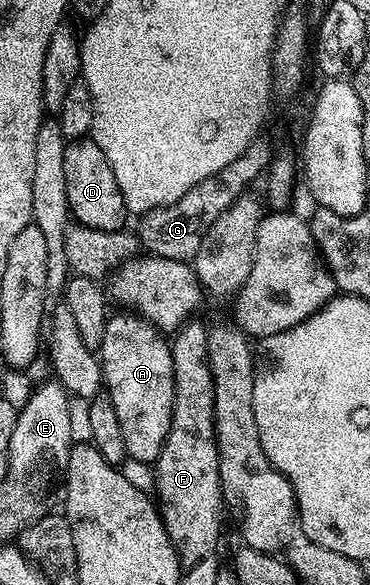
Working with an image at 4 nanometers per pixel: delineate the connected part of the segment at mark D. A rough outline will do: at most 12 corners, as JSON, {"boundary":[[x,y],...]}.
{"boundary":[[90,136],[67,143],[65,192],[78,225],[128,225],[117,176]]}

